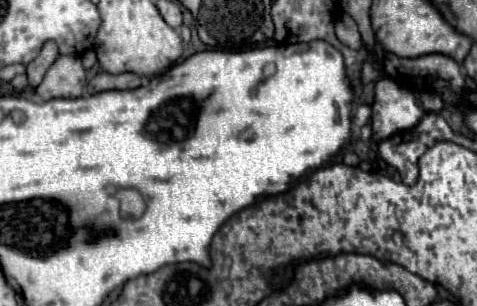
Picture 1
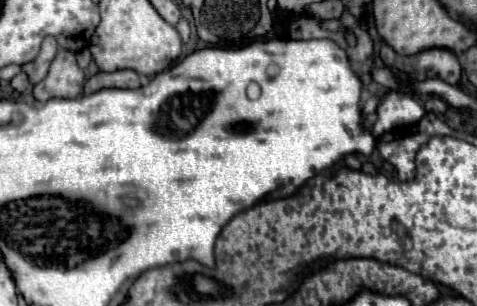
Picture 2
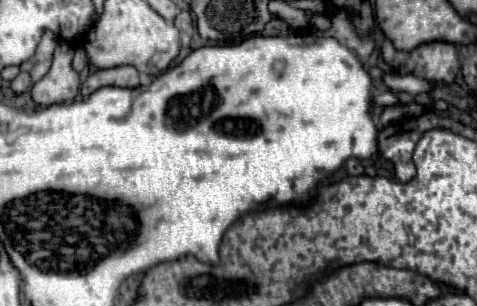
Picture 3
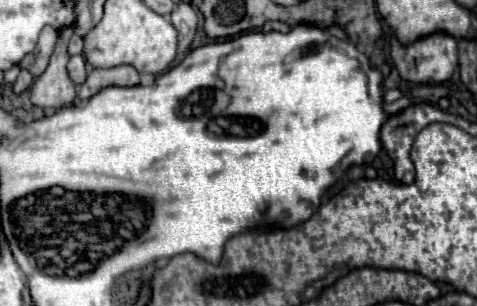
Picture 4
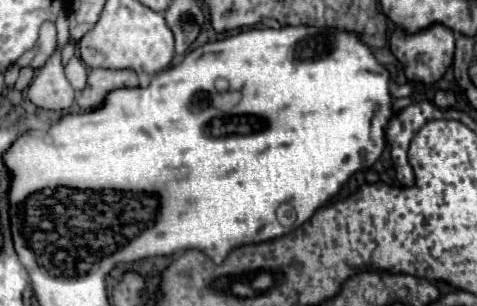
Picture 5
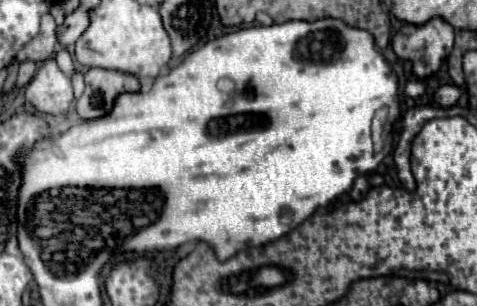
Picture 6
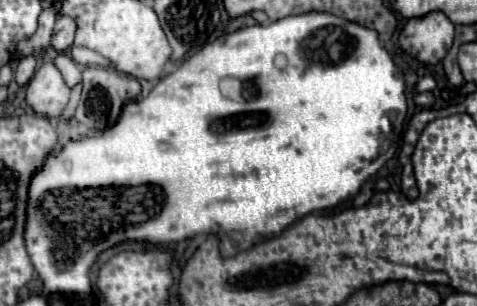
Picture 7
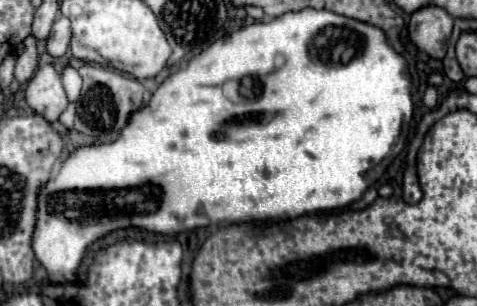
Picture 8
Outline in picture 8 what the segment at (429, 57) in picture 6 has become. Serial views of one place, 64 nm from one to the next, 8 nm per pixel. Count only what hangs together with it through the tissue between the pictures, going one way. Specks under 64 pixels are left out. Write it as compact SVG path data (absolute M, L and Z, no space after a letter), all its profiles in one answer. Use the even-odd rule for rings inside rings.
M424 6L410 18L408 32L412 42L432 58L444 58L452 34L454 18L440 6Z

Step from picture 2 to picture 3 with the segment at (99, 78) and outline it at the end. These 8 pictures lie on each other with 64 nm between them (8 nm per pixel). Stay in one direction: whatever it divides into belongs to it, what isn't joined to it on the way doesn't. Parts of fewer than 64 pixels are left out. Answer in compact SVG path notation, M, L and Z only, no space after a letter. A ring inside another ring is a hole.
M116 66L108 70L96 70L88 76L88 80L82 84L82 96L90 96L102 86L122 86L122 88L134 88L138 86L138 70L134 66Z

